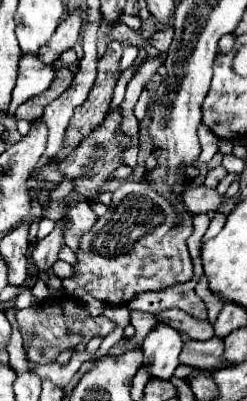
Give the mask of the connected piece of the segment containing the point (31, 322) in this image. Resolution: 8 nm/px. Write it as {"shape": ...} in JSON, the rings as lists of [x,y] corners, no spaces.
{"shape":[[[63,297],[53,301],[43,301],[27,309],[17,311],[19,331],[25,341],[27,359],[31,363],[55,363],[57,355],[65,349],[73,349],[79,343],[87,343],[93,337],[107,337],[113,331],[113,323],[103,315],[89,315],[79,299]]]}

